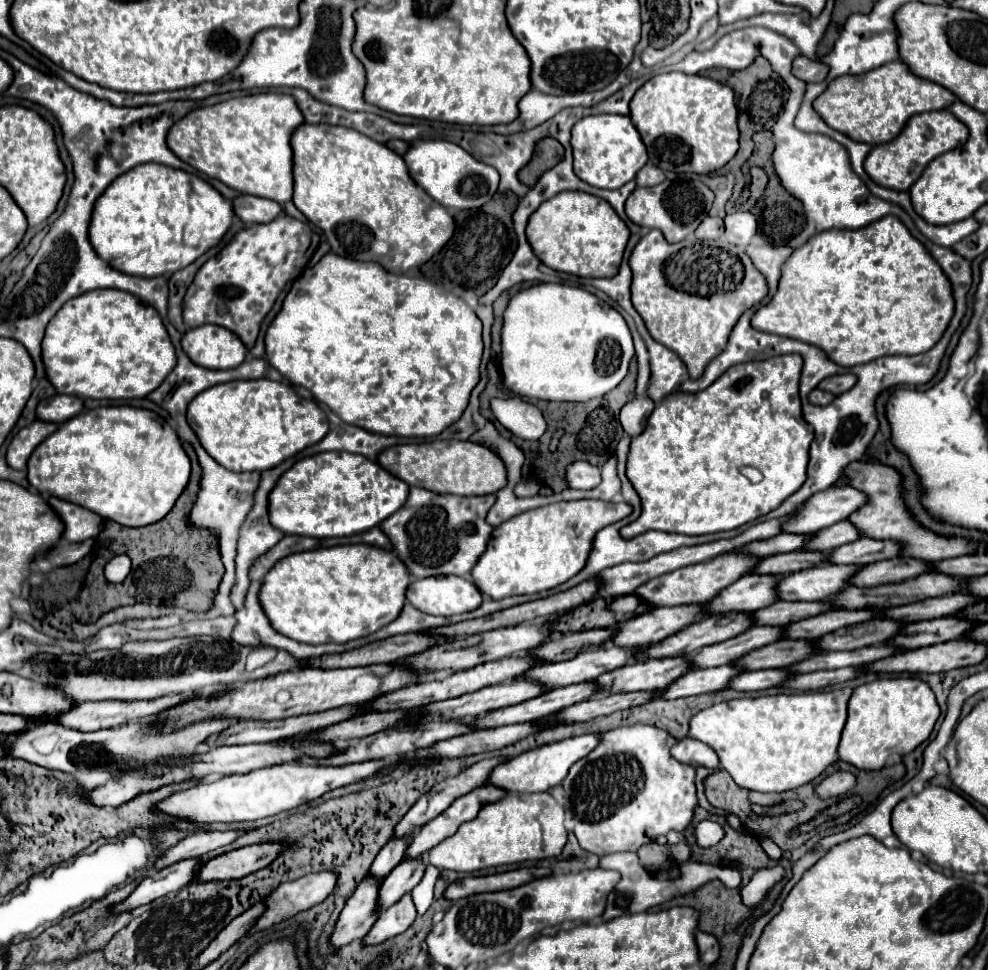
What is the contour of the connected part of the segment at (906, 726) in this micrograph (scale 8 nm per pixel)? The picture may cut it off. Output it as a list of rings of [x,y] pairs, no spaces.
[[[876,679],[872,683],[860,685],[852,691],[848,701],[848,719],[842,731],[838,759],[866,771],[882,769],[892,753],[906,755],[926,741],[938,717],[940,707],[936,703],[934,691],[922,679]]]

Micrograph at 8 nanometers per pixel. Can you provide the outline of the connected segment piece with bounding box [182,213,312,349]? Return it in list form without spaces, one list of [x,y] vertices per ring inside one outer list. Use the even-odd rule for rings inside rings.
[[[286,213],[270,223],[240,229],[216,257],[200,267],[196,279],[188,287],[182,309],[186,327],[212,323],[232,331],[248,349],[252,349],[260,323],[272,309],[278,293],[288,281],[294,281],[304,271],[310,257],[310,241],[310,225]]]

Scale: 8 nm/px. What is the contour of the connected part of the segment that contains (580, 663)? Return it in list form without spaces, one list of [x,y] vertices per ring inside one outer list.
[[[606,645],[594,651],[582,651],[574,659],[560,661],[560,663],[546,663],[536,665],[532,671],[520,675],[520,679],[530,679],[536,683],[544,683],[548,689],[566,687],[572,683],[582,683],[588,679],[596,679],[598,675],[622,667],[626,663],[634,663],[634,653],[638,649],[626,647],[612,647]]]

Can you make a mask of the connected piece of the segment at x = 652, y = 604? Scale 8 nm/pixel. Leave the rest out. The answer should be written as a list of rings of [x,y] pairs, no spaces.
[[[724,553],[724,555],[718,555],[718,557],[708,559],[704,563],[696,563],[692,567],[682,567],[680,571],[672,571],[668,575],[660,575],[656,579],[650,579],[648,583],[644,583],[644,587],[638,587],[634,593],[650,609],[678,607],[678,605],[688,605],[688,603],[708,603],[722,589],[726,589],[728,585],[732,585],[734,581],[744,577],[756,565],[756,561],[758,561],[756,557],[738,555],[738,553]]]

